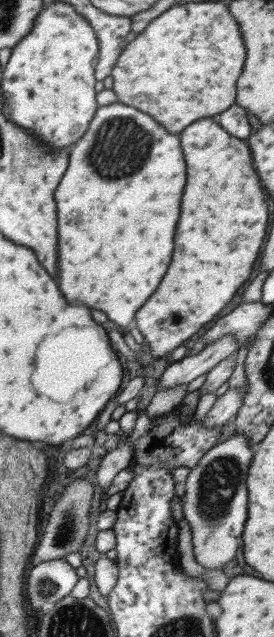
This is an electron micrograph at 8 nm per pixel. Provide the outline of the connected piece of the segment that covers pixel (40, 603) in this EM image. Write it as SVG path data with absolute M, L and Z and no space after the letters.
M52 560L30 570L24 587L26 603L34 610L45 611L68 596L79 577L66 560Z

